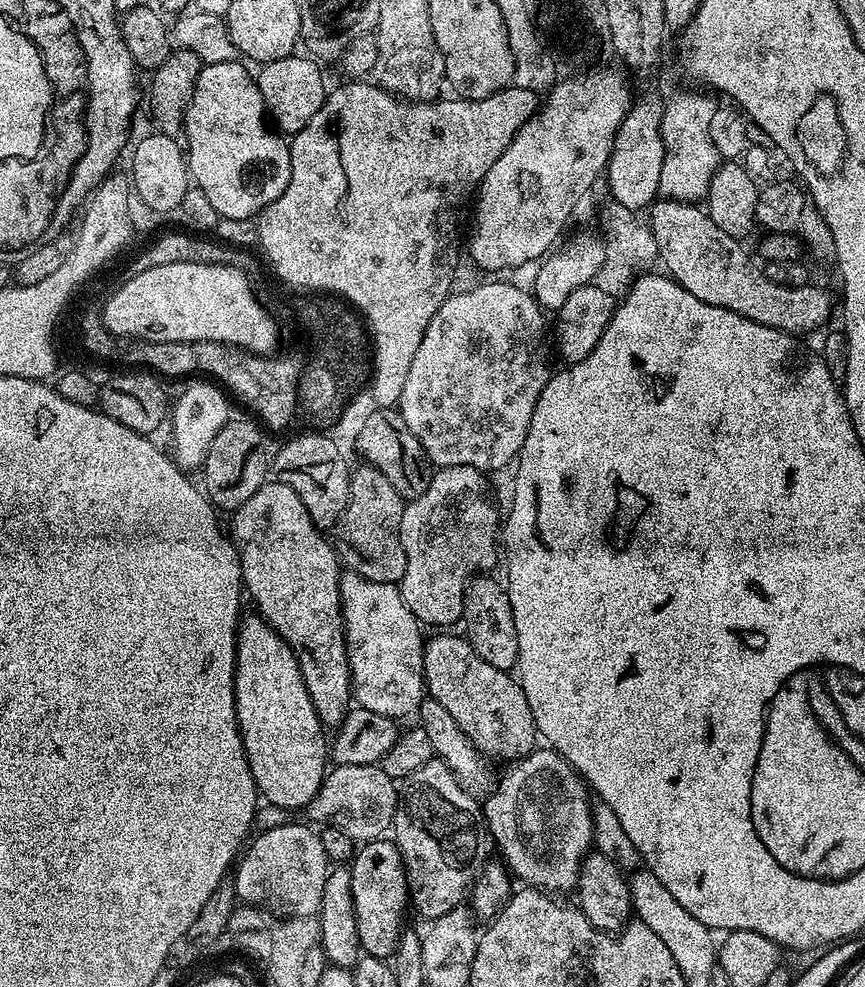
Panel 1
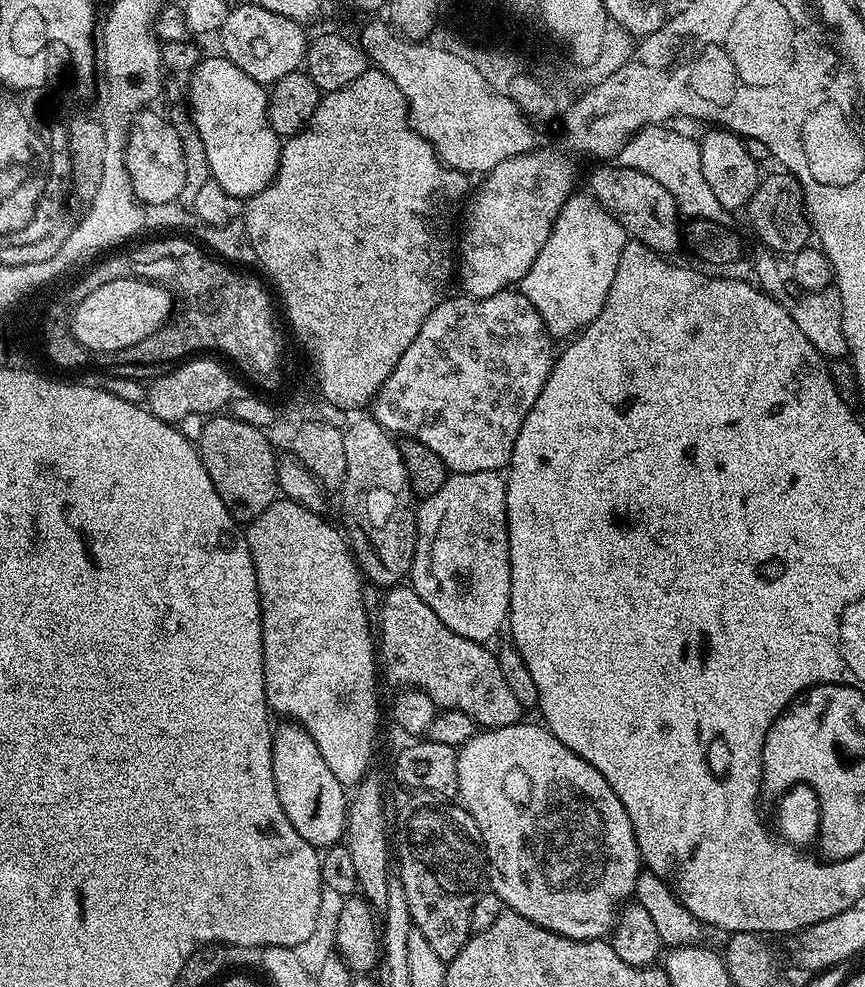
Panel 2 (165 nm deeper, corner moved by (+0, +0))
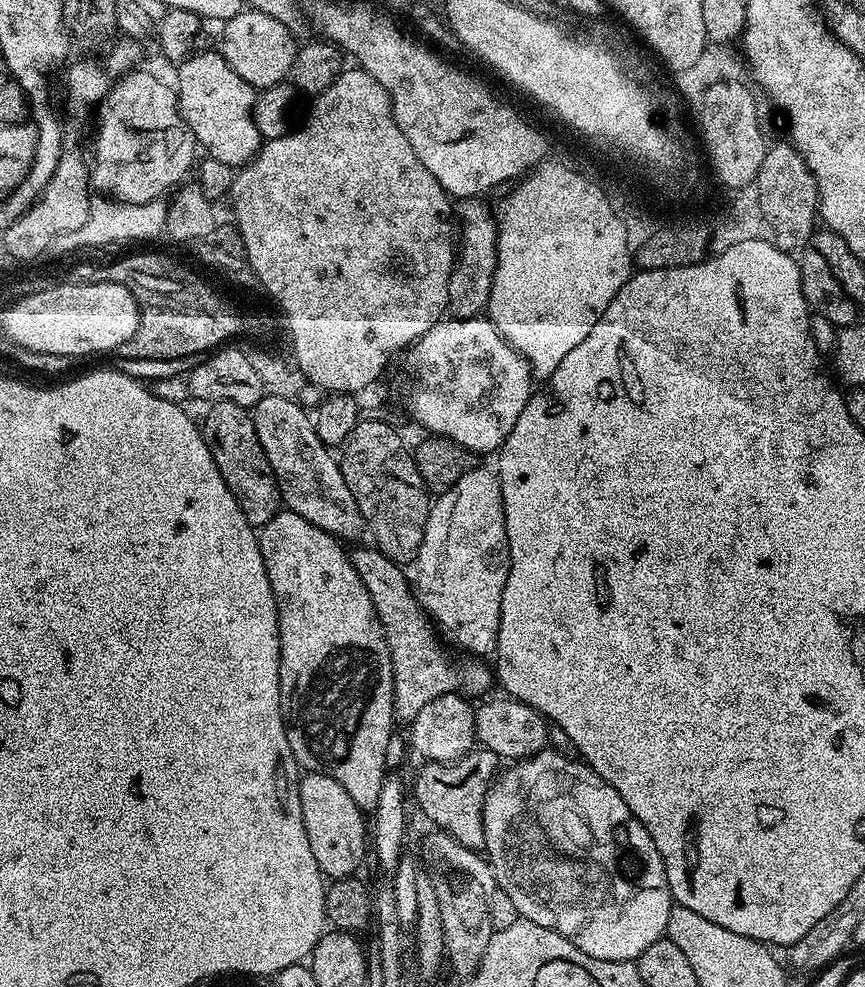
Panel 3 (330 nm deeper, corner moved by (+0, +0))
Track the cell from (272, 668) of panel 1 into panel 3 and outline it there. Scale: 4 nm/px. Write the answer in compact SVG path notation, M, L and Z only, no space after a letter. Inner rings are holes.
M304 772L300 778L300 801L302 802L302 822L306 826L306 838L310 838L310 851L314 853L314 862L318 862L321 872L332 880L343 880L357 875L360 863L364 860L364 820L365 813L360 811L354 798L321 772Z

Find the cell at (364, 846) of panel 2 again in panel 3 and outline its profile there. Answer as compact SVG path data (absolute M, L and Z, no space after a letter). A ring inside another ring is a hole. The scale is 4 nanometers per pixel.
M376 546L351 549L352 565L358 570L358 578L366 586L366 594L374 602L376 617L384 628L384 637L390 650L390 662L394 670L394 716L397 721L410 722L422 710L422 706L435 704L441 698L459 694L465 698L483 697L491 684L494 672L483 659L464 658L461 664L452 661L442 641L436 637L437 629L420 603L417 593L404 577L405 569L380 552Z

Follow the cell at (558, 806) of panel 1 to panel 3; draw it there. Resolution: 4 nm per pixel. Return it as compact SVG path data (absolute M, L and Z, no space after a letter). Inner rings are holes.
M545 750L528 756L524 760L509 763L507 767L505 772L503 769L493 779L492 786L488 789L484 799L483 851L486 853L488 863L492 865L497 889L510 894L510 902L514 902L517 917L534 922L546 930L554 930L558 934L562 934L562 938L574 942L574 946L578 946L578 950L582 950L582 954L590 954L590 958L602 958L610 962L619 960L635 962L642 954L642 950L646 950L646 946L650 946L650 942L665 939L670 910L674 906L674 901L666 878L662 854L658 854L658 846L654 846L654 838L650 838L646 826L642 822L638 822L638 818L634 818L630 806L626 806L626 802L622 802L622 794L618 794L618 790L614 790L614 786L610 786L610 782L603 780L595 770L579 759L571 760L551 750Z

